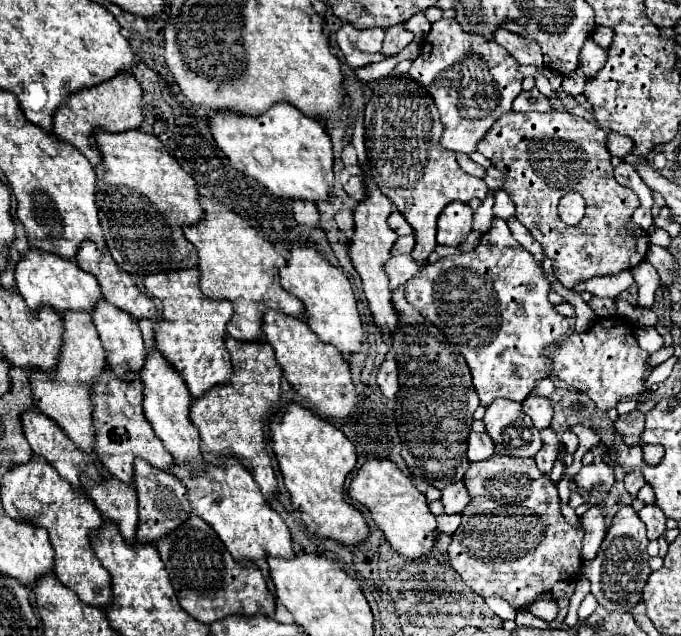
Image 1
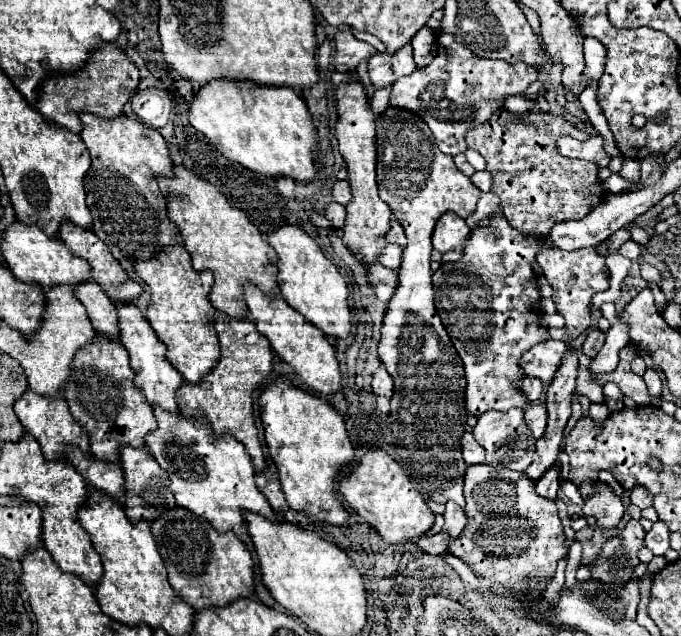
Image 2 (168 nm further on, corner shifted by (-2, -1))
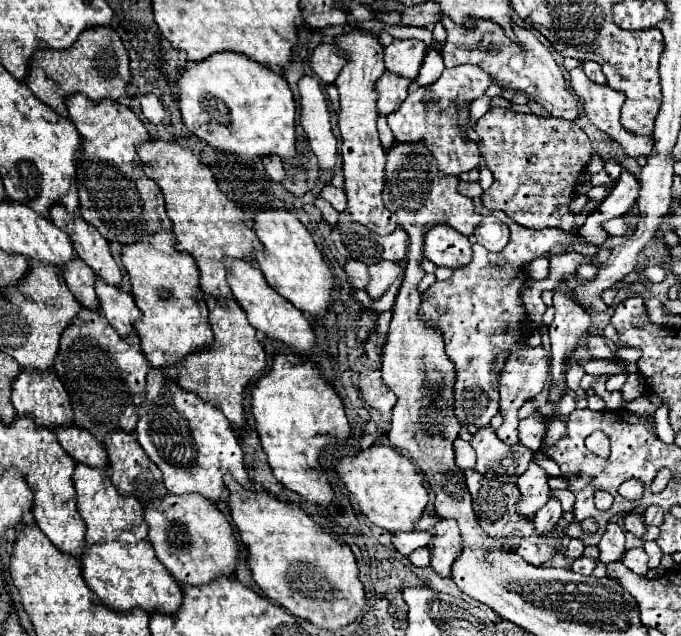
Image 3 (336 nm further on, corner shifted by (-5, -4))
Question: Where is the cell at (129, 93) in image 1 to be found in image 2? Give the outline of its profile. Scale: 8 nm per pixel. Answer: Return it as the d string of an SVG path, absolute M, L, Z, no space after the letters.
M104 44L90 56L90 60L84 64L82 70L74 74L58 74L58 76L46 78L44 84L40 86L42 96L38 98L36 108L44 118L50 118L50 122L60 124L74 134L80 134L82 132L82 120L80 120L82 112L90 112L100 118L112 118L112 120L120 118L124 114L124 104L130 100L136 88L138 88L138 68L128 60L128 56L116 44Z

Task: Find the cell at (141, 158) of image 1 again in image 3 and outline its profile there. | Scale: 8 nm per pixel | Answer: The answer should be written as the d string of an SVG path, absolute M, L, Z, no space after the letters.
M75 93L65 99L69 119L75 123L81 139L83 153L77 161L77 189L79 189L79 213L97 227L107 241L121 245L137 241L143 233L171 231L171 221L165 213L163 193L155 181L143 173L137 145L149 141L149 133L141 119L125 105L117 101L89 101L83 93Z

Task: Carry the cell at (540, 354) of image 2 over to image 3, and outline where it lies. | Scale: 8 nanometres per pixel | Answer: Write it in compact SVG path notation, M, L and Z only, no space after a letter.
M529 347L529 349L517 349L513 351L507 361L505 367L501 371L501 387L499 387L499 395L501 395L501 415L503 415L503 425L499 429L495 429L495 435L507 443L507 445L517 445L517 411L521 409L521 405L533 397L537 397L547 383L547 373L549 371L549 357L545 353L545 349L539 347Z

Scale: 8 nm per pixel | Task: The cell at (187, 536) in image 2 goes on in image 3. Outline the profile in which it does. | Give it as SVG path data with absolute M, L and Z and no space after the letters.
M167 493L165 499L153 499L153 503L145 507L145 521L149 523L149 539L157 557L179 585L205 585L219 575L233 575L239 547L231 525L217 505L209 503L203 495Z

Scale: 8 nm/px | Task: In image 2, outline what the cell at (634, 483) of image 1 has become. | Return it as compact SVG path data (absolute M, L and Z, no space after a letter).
M634 486L632 492L630 492L630 502L638 508L646 508L646 506L652 506L652 494L642 488L642 486Z

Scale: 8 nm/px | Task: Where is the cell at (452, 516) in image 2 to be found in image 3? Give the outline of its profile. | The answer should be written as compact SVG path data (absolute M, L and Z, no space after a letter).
M453 519L439 521L433 529L433 543L431 549L431 567L439 577L447 577L451 571L451 565L461 549L461 537L459 527L453 523Z

